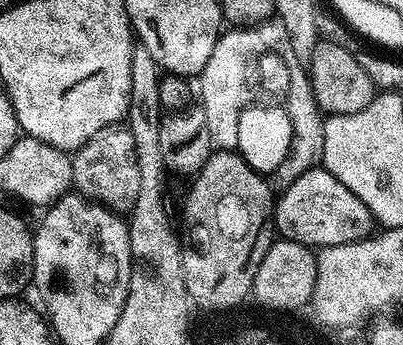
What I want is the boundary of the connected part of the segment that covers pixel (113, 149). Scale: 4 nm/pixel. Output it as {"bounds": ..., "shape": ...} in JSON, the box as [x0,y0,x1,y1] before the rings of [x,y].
{"bounds":[72,125,139,213],"shape":[[[114,125],[99,129],[72,156],[72,186],[86,199],[102,204],[118,213],[132,209],[139,197],[139,161],[135,151],[135,137],[128,126]]]}

